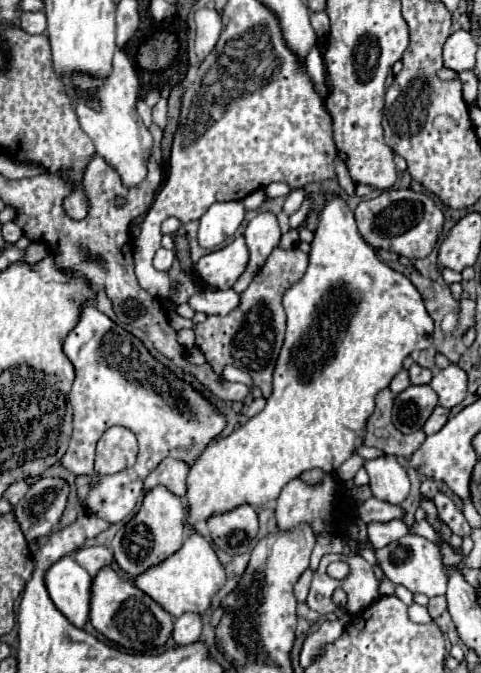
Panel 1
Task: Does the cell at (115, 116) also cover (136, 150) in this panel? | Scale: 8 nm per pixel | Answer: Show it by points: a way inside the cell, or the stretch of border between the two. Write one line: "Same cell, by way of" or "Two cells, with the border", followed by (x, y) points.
Same cell, by way of (126, 133)

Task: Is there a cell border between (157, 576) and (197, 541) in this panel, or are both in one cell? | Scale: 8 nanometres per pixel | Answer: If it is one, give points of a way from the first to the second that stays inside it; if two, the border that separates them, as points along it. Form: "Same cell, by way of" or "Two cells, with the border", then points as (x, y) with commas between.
Same cell, by way of (179, 566)

